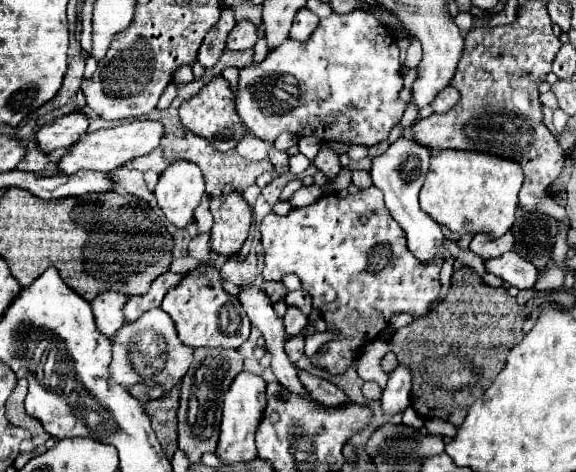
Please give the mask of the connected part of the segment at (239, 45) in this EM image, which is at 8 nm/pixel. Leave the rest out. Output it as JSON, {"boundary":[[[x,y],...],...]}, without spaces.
{"boundary":[[[238,21],[236,27],[232,29],[232,33],[228,35],[228,49],[230,51],[244,51],[254,47],[258,41],[256,35],[256,27],[250,21]]]}

